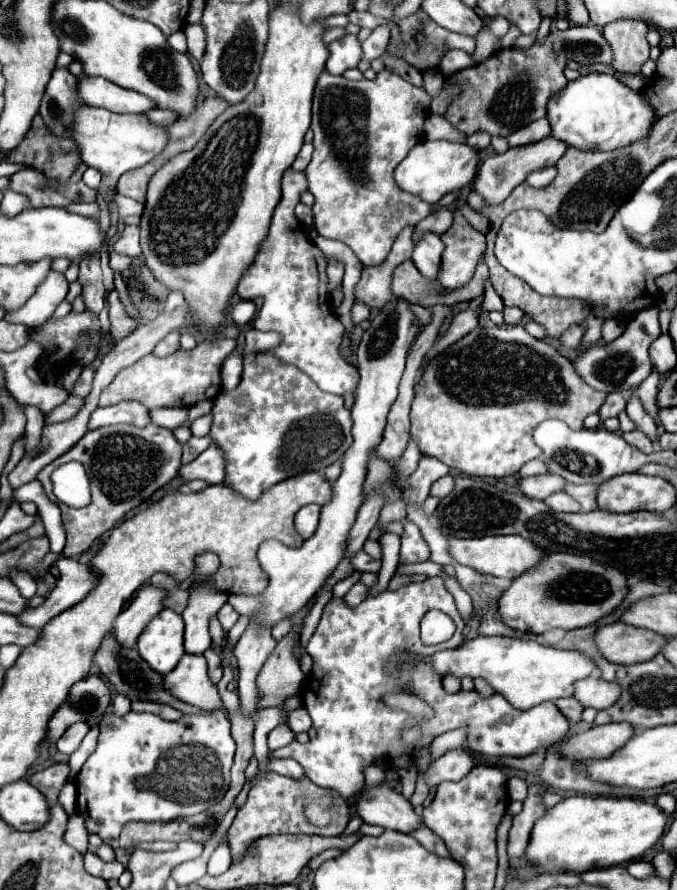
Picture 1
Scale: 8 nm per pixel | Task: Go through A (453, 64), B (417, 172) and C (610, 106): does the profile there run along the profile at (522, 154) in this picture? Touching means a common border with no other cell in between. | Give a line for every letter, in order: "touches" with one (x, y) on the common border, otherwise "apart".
A: apart
B: touches (477, 171)
C: touches (560, 140)

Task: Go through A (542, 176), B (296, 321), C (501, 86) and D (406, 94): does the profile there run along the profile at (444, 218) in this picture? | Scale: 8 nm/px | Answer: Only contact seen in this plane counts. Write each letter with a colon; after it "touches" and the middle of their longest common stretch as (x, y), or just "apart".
A: apart
B: apart
C: apart
D: touches (425, 217)

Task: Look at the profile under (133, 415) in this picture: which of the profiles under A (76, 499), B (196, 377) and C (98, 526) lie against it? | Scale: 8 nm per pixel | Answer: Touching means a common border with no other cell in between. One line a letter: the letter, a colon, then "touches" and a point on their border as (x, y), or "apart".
A: apart
B: touches (126, 400)
C: touches (119, 424)

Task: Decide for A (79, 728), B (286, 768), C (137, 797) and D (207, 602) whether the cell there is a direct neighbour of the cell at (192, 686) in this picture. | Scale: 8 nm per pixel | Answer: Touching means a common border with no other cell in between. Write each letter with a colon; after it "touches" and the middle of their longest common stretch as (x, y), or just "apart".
A: apart
B: apart
C: touches (215, 711)
D: touches (194, 654)

